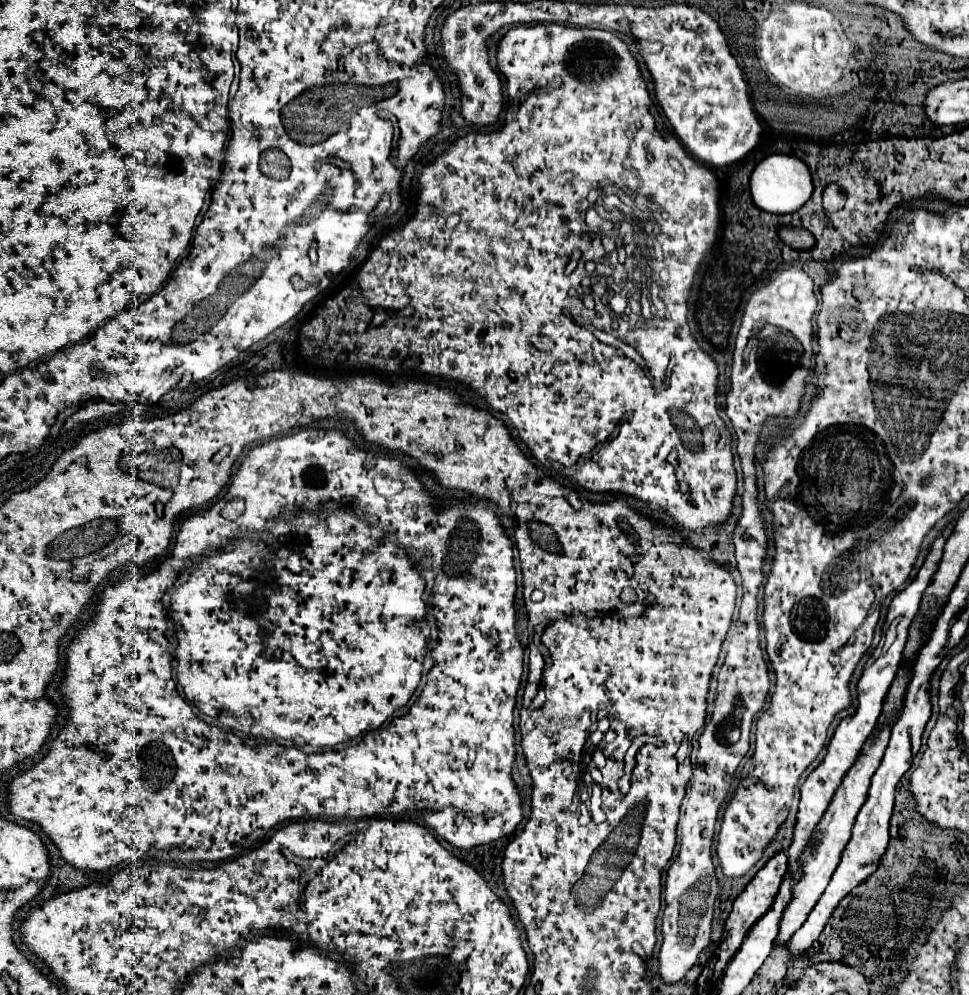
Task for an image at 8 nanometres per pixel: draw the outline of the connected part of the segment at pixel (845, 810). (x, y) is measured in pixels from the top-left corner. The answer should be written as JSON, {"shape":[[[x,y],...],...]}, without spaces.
{"shape":[[[880,728],[878,732],[870,734],[870,738],[866,740],[866,744],[862,746],[862,752],[856,760],[856,764],[850,768],[850,772],[846,774],[844,782],[840,784],[838,792],[834,794],[822,822],[818,824],[816,828],[816,834],[814,834],[814,842],[810,844],[810,848],[804,852],[802,856],[802,862],[804,862],[804,876],[796,882],[794,886],[794,898],[792,902],[786,906],[784,910],[784,918],[780,922],[780,934],[776,938],[776,946],[784,946],[790,936],[804,924],[804,920],[808,918],[810,910],[814,908],[814,904],[818,902],[818,898],[822,896],[822,892],[826,890],[838,862],[840,862],[840,854],[844,850],[844,846],[848,844],[850,840],[850,830],[854,826],[854,820],[856,820],[856,814],[858,810],[862,808],[864,800],[866,800],[866,794],[868,794],[868,786],[870,786],[870,778],[872,774],[876,772],[876,768],[880,766],[880,760],[884,756],[884,750],[886,750],[886,744],[888,744],[888,738],[890,738],[890,728]]]}

